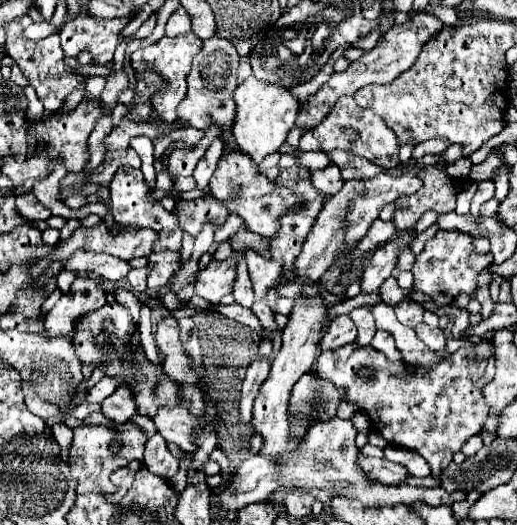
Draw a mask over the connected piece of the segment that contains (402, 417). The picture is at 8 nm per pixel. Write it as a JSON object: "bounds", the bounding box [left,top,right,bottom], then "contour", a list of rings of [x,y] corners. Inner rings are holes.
{"bounds":[316,329,490,477],"contour":[[[378,329],[372,345],[360,346],[354,341],[332,349],[330,353],[322,353],[316,363],[316,375],[330,379],[336,387],[344,385],[346,399],[360,405],[360,409],[368,413],[376,433],[380,433],[388,443],[420,453],[428,461],[432,477],[440,477],[440,473],[452,463],[452,455],[460,451],[460,447],[472,435],[482,431],[482,421],[486,421],[486,405],[482,405],[482,393],[470,379],[468,363],[488,360],[489,357],[490,345],[484,341],[474,349],[458,349],[436,369],[400,363],[402,355],[392,333]],[[362,368],[373,372],[370,381],[362,381],[358,377],[358,369]]]}

